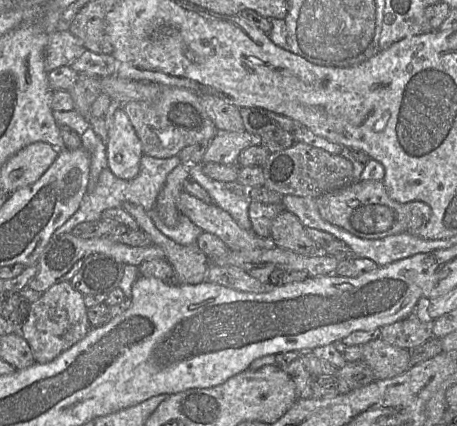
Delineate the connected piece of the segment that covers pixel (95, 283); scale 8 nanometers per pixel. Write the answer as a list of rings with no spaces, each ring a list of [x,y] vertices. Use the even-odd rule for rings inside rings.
[[[95,254],[83,262],[69,282],[84,296],[109,294],[119,287],[125,265],[128,264],[117,262],[104,254]]]

